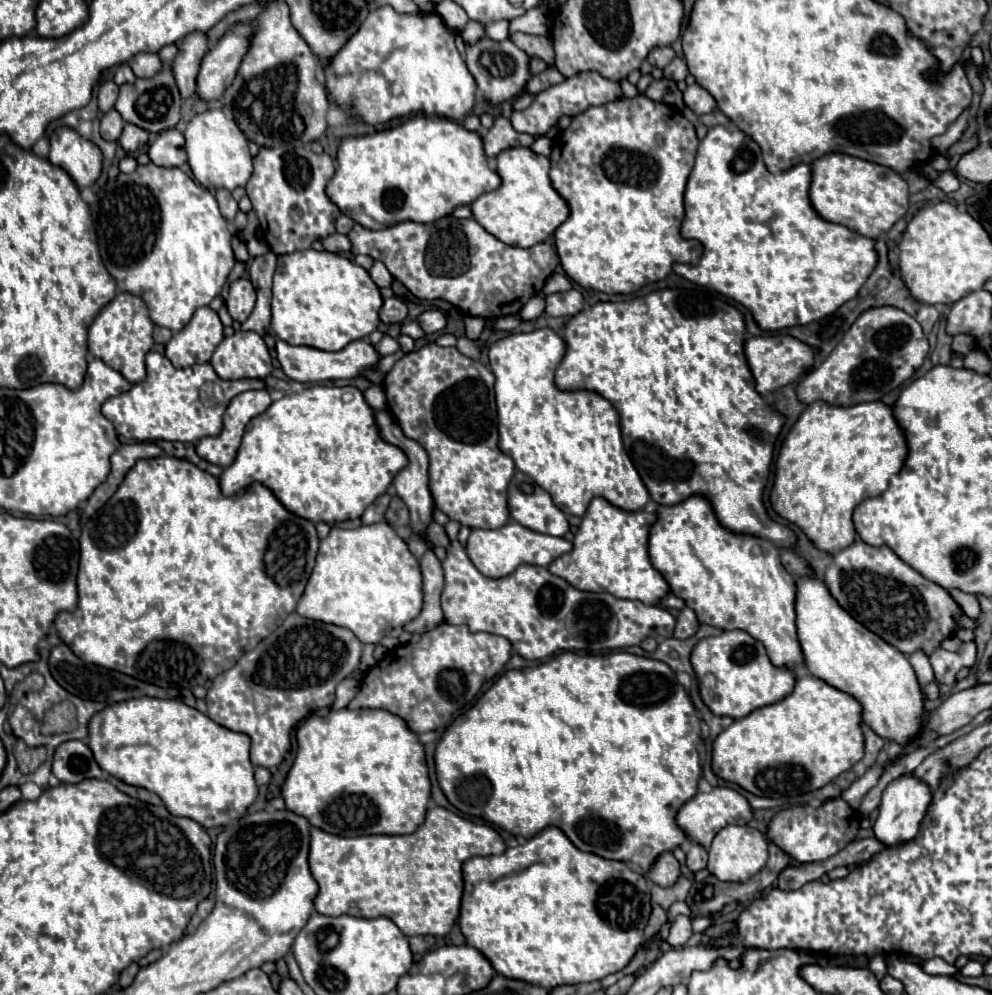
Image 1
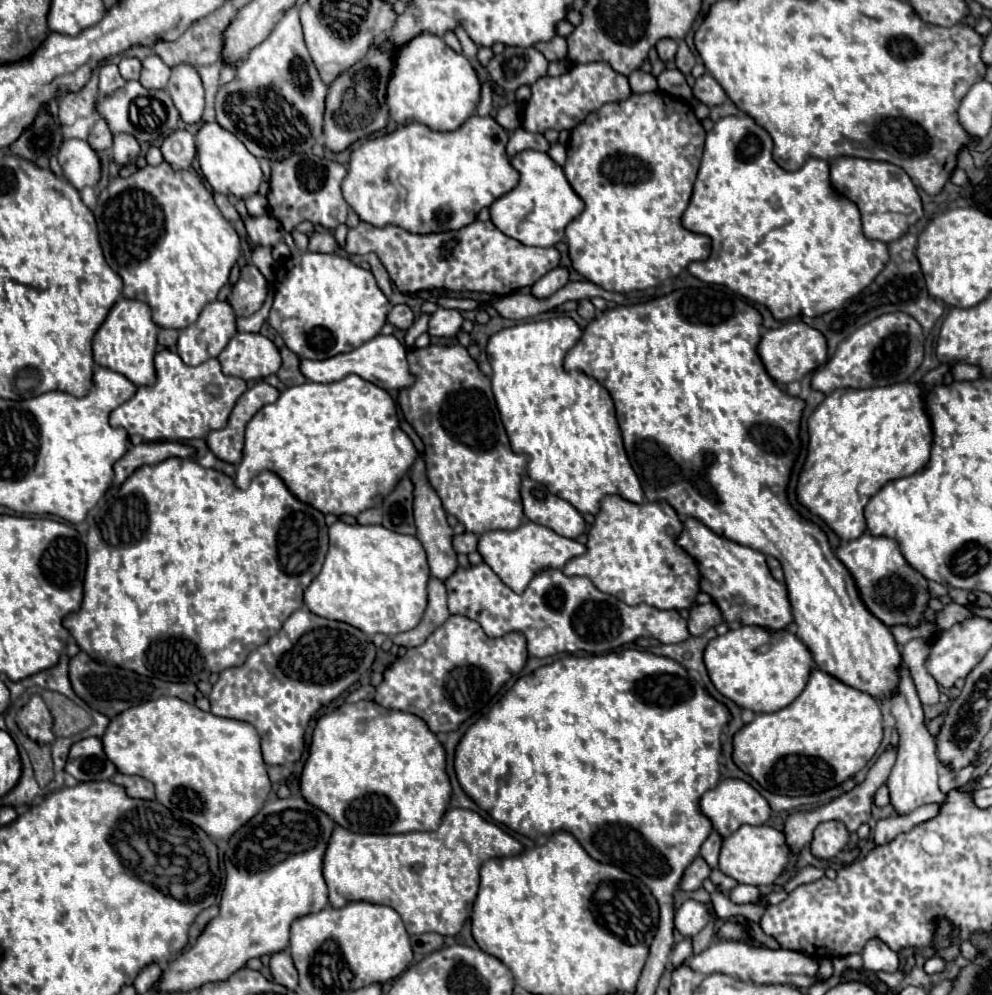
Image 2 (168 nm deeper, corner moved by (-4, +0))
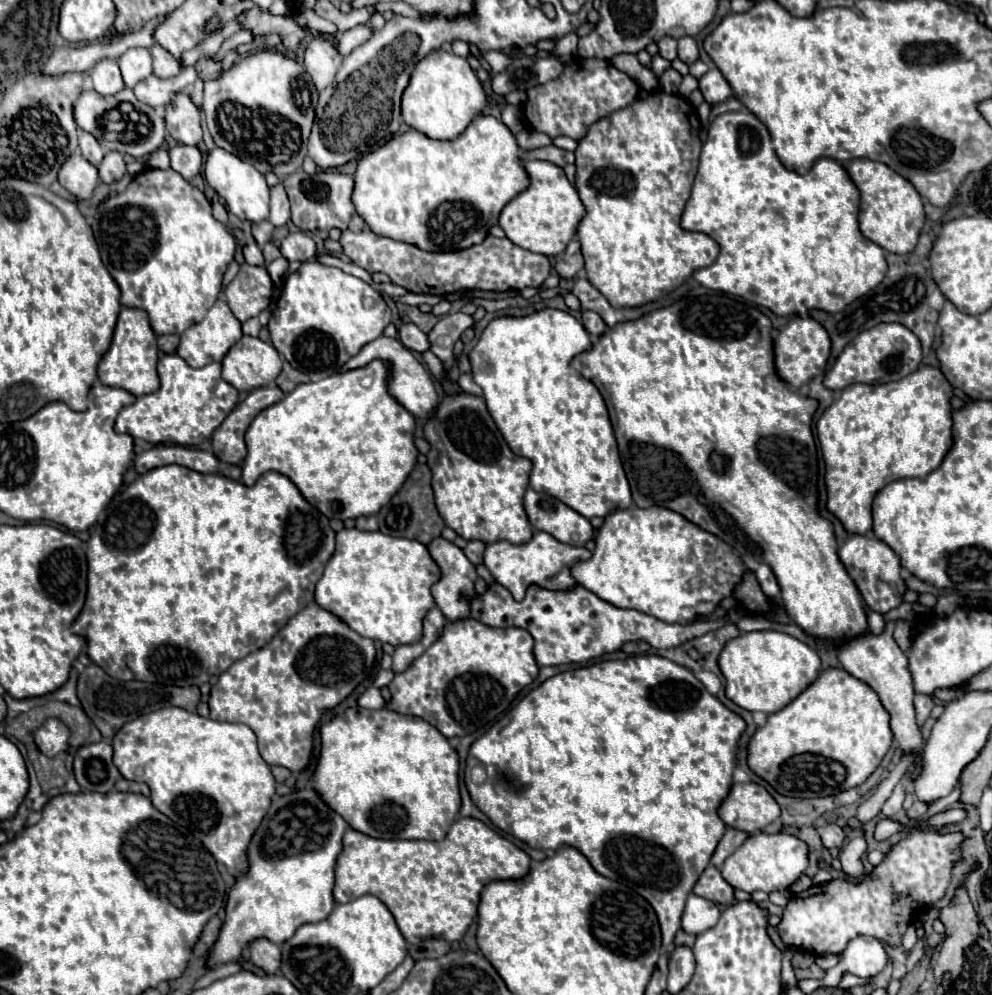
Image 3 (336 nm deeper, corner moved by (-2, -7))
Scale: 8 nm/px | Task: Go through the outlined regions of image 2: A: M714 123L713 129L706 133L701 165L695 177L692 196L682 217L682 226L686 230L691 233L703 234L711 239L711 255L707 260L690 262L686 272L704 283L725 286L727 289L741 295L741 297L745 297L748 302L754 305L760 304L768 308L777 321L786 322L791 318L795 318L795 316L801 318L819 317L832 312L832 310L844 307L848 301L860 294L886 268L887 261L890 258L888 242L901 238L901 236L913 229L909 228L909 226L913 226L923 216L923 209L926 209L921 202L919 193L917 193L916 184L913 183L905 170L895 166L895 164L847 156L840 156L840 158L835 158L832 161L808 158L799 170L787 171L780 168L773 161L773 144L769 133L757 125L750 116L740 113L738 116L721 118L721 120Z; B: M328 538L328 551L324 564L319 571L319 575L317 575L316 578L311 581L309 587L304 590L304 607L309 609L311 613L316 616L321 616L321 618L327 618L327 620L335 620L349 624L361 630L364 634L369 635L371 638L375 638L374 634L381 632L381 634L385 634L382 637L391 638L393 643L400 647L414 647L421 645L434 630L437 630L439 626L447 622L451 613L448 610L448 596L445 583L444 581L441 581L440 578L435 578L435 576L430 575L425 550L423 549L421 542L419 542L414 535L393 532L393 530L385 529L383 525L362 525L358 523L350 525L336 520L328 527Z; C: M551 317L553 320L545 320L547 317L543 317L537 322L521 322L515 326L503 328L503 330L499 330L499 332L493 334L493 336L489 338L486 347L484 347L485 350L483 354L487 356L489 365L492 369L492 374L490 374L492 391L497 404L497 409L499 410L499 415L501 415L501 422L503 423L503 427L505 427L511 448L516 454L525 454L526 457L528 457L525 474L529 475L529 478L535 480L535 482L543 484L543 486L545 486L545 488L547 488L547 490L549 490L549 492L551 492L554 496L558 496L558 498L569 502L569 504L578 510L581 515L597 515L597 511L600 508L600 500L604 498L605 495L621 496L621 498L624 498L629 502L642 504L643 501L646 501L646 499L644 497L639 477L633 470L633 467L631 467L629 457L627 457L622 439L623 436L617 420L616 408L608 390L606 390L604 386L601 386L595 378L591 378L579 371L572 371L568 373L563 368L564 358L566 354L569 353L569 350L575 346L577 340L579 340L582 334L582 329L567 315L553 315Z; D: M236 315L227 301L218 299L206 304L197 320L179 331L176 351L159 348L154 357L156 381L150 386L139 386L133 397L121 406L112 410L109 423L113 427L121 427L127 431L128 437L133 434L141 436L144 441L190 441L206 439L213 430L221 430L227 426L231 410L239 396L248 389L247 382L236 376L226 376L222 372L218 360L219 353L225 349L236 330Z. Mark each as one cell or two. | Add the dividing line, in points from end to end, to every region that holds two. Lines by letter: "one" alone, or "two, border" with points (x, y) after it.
A: two, border (830, 161), (828, 168), (831, 188), (856, 207), (862, 233), (868, 239), (887, 243)
B: two, border (430, 575), (426, 587), (426, 607), (420, 619), (410, 629), (400, 631), (391, 638)
C: one
D: two, border (176, 351), (177, 355), (187, 365), (196, 365), (210, 357), (217, 358)

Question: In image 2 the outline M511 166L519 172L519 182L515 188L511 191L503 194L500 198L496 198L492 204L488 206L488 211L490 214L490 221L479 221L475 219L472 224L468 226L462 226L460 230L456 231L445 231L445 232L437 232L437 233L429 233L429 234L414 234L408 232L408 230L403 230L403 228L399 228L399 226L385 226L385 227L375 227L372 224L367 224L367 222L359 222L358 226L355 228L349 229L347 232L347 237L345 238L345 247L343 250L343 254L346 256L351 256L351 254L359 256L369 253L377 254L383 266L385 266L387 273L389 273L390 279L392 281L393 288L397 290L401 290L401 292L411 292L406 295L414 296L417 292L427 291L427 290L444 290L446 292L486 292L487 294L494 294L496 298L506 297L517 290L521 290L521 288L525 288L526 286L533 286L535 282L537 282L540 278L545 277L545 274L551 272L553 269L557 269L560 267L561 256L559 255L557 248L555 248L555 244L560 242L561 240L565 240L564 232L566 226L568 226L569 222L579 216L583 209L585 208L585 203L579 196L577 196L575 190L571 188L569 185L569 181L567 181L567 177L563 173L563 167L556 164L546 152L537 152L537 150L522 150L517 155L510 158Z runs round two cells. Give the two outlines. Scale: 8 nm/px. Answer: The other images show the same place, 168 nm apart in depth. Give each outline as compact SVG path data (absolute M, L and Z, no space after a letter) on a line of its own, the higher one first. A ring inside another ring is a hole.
M531 149L522 150L510 158L510 162L519 172L519 182L488 206L490 222L524 246L550 247L565 240L566 226L583 212L585 203L569 185L563 167L556 164L546 152Z
M475 219L472 224L462 226L460 230L445 231L429 234L414 234L399 226L375 227L367 222L359 222L358 226L349 229L345 238L343 254L359 256L377 254L387 273L389 273L393 288L401 292L411 292L406 295L414 296L417 292L427 290L444 290L446 292L486 292L496 298L506 297L521 288L533 286L540 278L553 269L560 267L561 256L557 248L524 246L521 242L509 238L490 221Z

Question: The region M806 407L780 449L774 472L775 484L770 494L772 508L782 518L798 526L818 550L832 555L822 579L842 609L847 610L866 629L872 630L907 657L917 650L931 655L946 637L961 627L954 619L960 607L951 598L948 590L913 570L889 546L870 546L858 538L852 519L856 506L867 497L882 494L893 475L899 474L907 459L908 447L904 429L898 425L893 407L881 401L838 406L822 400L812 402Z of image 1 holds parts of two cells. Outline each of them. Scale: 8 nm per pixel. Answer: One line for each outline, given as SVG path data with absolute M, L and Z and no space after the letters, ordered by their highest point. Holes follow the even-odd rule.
M817 400L807 405L793 424L777 458L770 501L775 513L798 526L818 550L834 555L858 538L852 515L867 497L879 496L893 475L899 474L908 456L904 429L898 425L892 406L881 401L860 402L854 406L838 406Z
M857 538L853 545L846 546L832 555L822 579L842 609L847 610L855 620L865 625L866 629L872 630L907 657L917 650L923 650L931 655L946 637L961 627L954 619L960 607L951 598L949 591L913 570L889 546L870 546L863 539Z

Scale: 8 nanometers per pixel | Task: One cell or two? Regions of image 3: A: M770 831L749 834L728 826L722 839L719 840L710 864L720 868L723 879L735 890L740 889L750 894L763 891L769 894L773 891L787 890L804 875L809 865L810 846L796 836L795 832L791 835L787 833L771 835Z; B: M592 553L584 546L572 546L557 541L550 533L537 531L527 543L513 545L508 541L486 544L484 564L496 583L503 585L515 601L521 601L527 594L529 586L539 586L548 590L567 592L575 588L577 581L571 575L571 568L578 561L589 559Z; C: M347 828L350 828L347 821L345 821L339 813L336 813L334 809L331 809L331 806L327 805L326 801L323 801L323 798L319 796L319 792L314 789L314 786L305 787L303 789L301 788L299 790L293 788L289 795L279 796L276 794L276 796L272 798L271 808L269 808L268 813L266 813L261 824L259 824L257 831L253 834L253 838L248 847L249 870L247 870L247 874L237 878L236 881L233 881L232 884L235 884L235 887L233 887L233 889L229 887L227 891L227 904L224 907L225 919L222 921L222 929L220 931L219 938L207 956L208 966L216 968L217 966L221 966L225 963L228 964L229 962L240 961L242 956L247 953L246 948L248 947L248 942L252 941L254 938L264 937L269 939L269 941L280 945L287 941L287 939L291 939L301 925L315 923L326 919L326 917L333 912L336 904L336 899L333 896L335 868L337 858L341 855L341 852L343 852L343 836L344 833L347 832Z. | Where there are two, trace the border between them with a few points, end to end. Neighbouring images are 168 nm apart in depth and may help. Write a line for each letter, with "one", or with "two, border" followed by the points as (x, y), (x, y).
A: two, border (750, 834), (722, 863), (720, 868)
B: one
C: one

